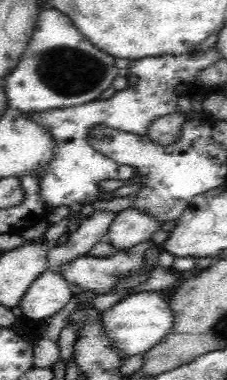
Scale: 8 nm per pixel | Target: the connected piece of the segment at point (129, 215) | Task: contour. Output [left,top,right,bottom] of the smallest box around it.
[105,207,164,251]

